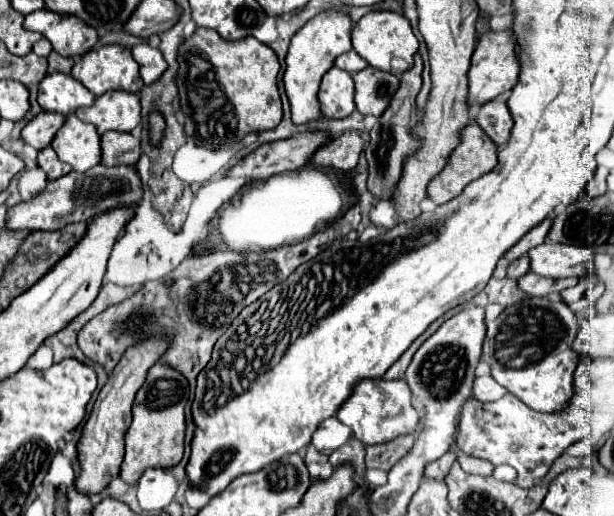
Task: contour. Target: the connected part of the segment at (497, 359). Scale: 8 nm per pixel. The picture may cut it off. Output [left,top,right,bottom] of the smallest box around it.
[483,298,579,412]

